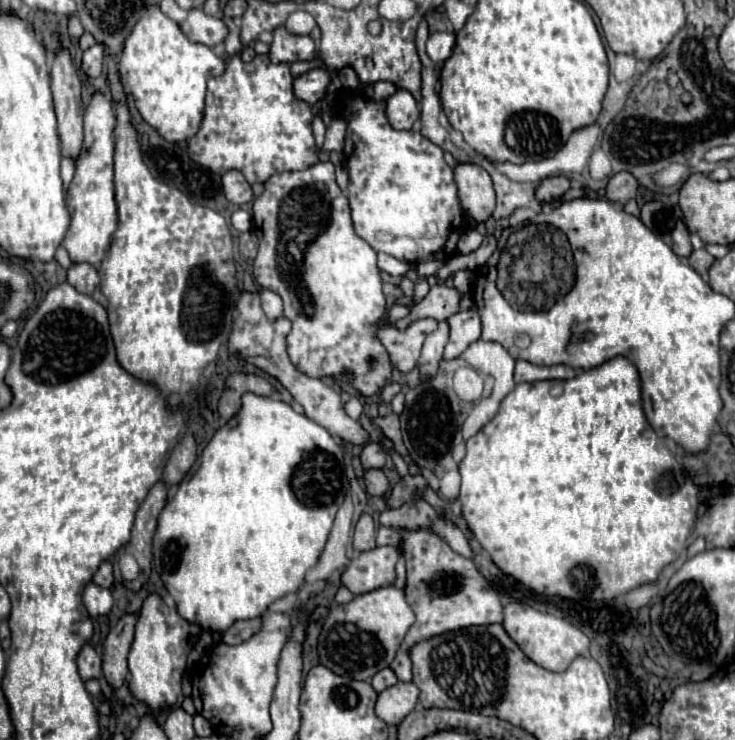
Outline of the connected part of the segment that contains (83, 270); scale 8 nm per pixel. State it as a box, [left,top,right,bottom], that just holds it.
[68,263,100,295]

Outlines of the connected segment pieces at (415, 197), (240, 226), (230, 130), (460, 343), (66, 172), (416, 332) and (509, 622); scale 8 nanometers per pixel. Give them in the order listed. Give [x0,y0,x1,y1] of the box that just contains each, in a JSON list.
[[336,85,468,263],[232,209,252,233],[188,55,318,185],[444,309,480,359],[62,159,74,193],[376,317,438,373],[502,603,588,671]]

